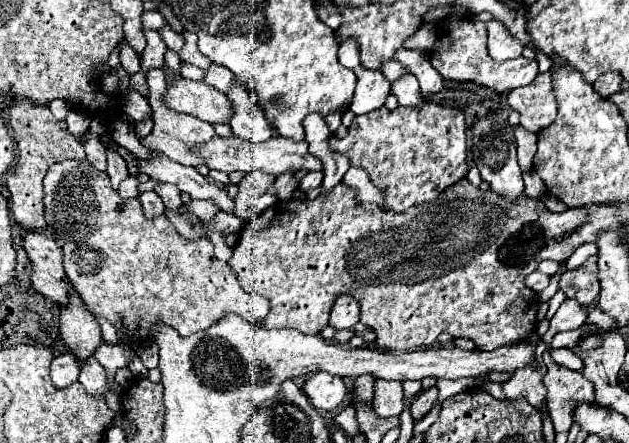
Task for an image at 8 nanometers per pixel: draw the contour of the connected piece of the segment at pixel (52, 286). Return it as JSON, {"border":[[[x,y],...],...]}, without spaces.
{"border":[[[26,232],[22,236],[22,248],[30,260],[32,288],[64,306],[70,284],[62,266],[62,250],[58,250],[54,238],[44,232]]]}

